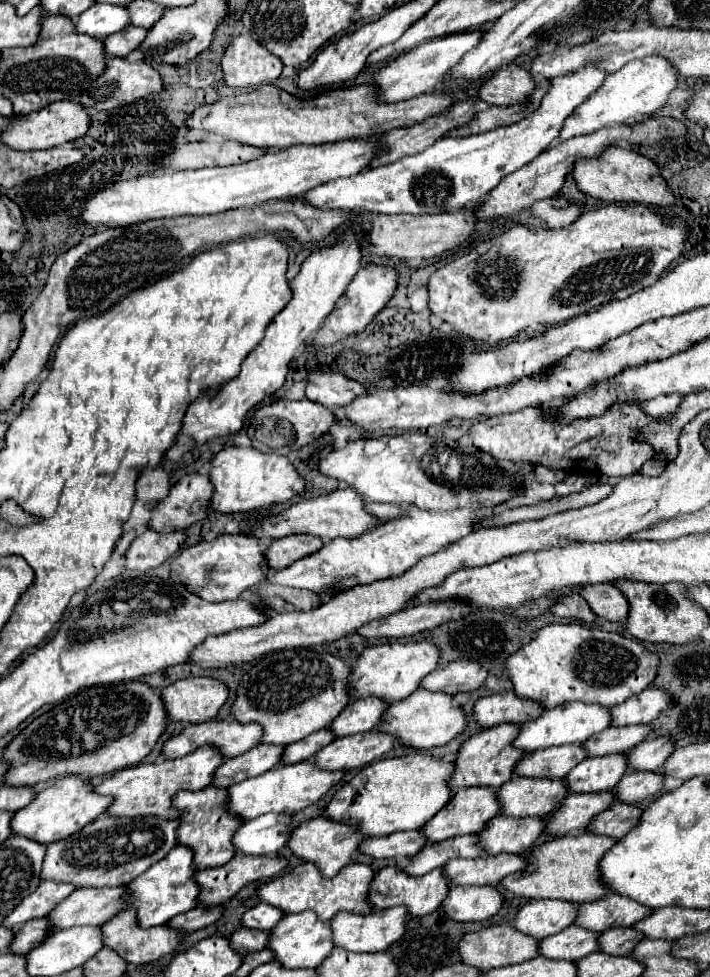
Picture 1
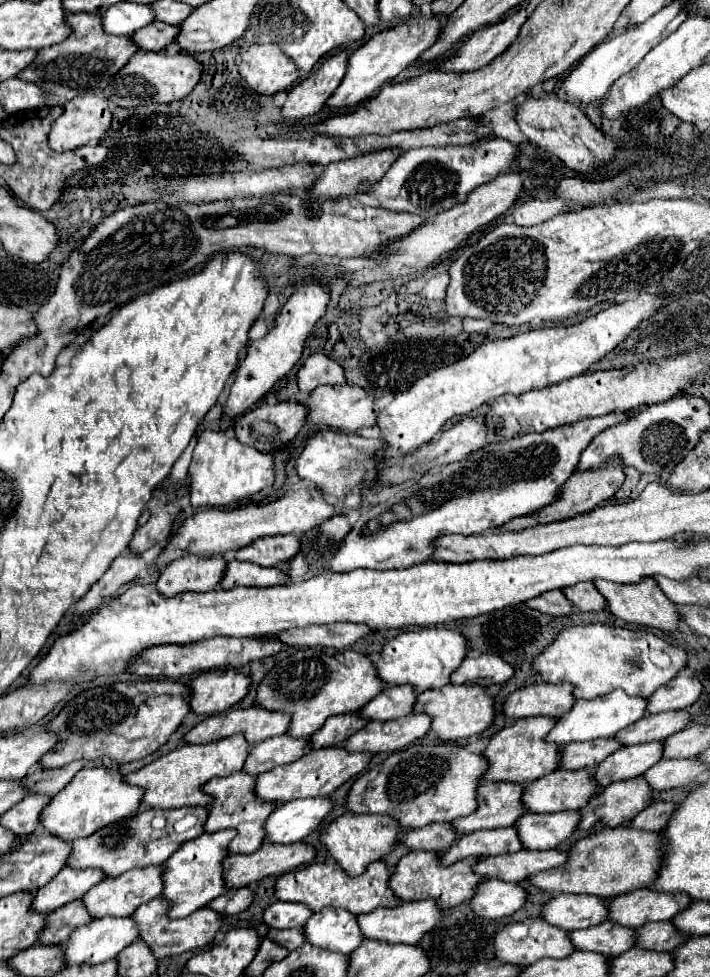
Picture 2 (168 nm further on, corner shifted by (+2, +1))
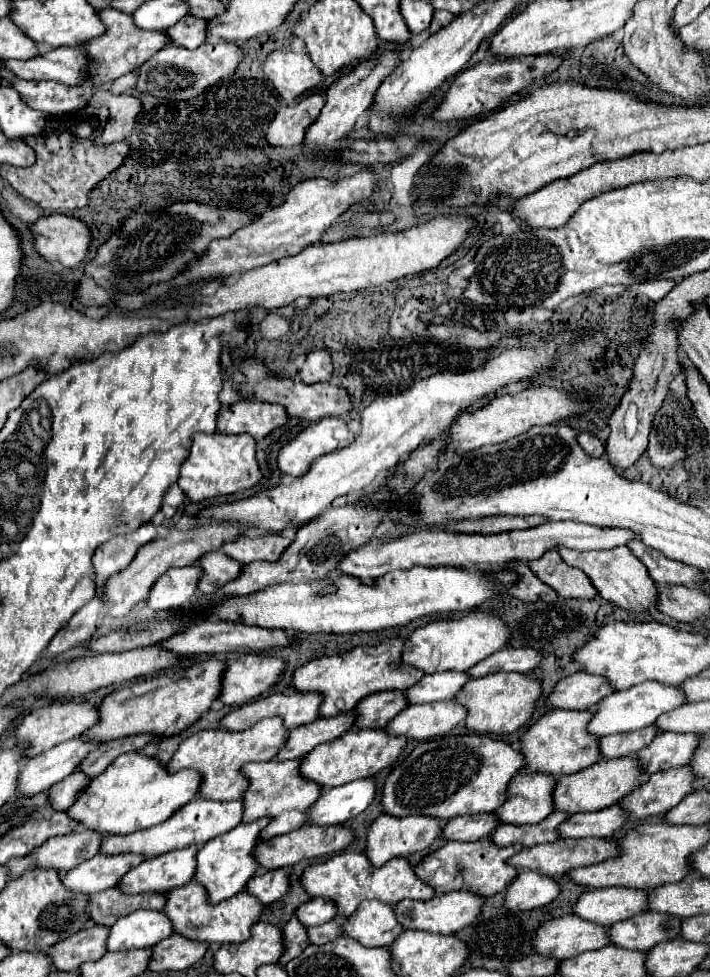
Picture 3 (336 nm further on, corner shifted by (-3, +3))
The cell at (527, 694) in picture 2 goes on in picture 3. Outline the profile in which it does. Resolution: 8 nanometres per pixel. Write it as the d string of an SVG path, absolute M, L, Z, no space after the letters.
M577 671L559 681L547 701L553 709L593 709L601 699L605 699L611 693L613 687L609 685L609 681L605 681L605 677L591 675L587 671Z

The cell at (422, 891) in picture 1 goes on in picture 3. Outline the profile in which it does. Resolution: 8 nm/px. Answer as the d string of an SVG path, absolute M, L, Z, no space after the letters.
M479 839L479 841L447 841L443 847L439 847L435 853L427 855L415 866L415 873L431 885L437 893L449 893L449 891L471 891L479 893L483 897L493 897L495 893L505 891L505 887L517 877L517 867L509 865L507 859L511 859L517 851L523 847L509 845L509 847L497 847L491 839Z

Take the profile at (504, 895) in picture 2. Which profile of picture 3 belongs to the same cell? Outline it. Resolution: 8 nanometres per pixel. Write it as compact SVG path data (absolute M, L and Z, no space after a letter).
M521 871L513 885L507 887L505 905L509 909L535 909L545 907L561 893L559 881L541 875L539 871Z

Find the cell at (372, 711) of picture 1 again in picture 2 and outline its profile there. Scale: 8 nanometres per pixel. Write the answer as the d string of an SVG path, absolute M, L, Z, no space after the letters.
M390 685L378 697L368 701L358 715L366 721L392 721L412 713L416 691L410 685Z

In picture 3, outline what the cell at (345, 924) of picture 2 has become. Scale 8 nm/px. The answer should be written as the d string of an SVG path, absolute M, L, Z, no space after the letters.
M377 899L361 903L343 927L343 935L357 939L365 947L389 947L401 931L405 929L397 921L393 905Z

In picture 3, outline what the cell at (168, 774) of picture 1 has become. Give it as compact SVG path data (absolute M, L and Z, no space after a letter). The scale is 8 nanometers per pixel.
M269 717L261 723L255 723L253 727L245 731L225 731L225 729L205 729L191 737L187 737L181 747L175 751L175 757L171 763L167 763L169 771L179 769L197 769L203 773L201 783L201 797L215 799L215 801L231 801L231 799L243 799L249 779L241 773L241 767L249 761L271 761L277 757L279 749L283 747L287 739L287 729L281 723L281 717Z

